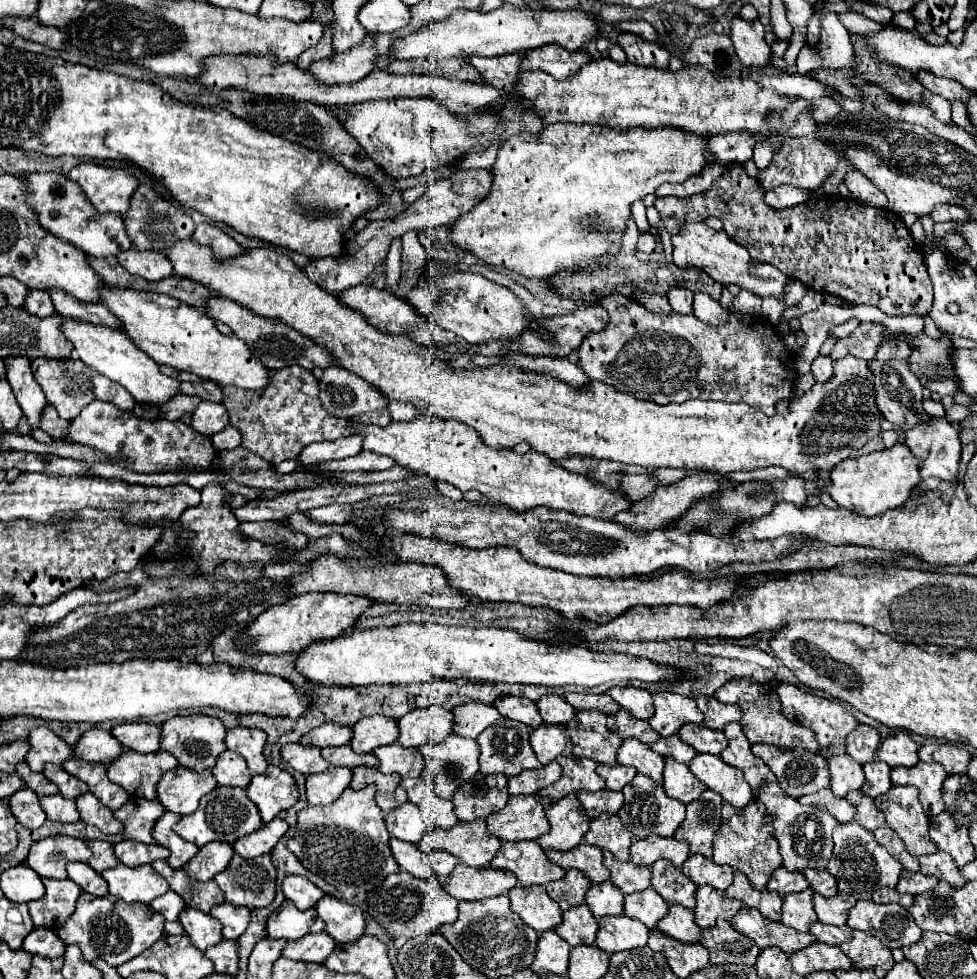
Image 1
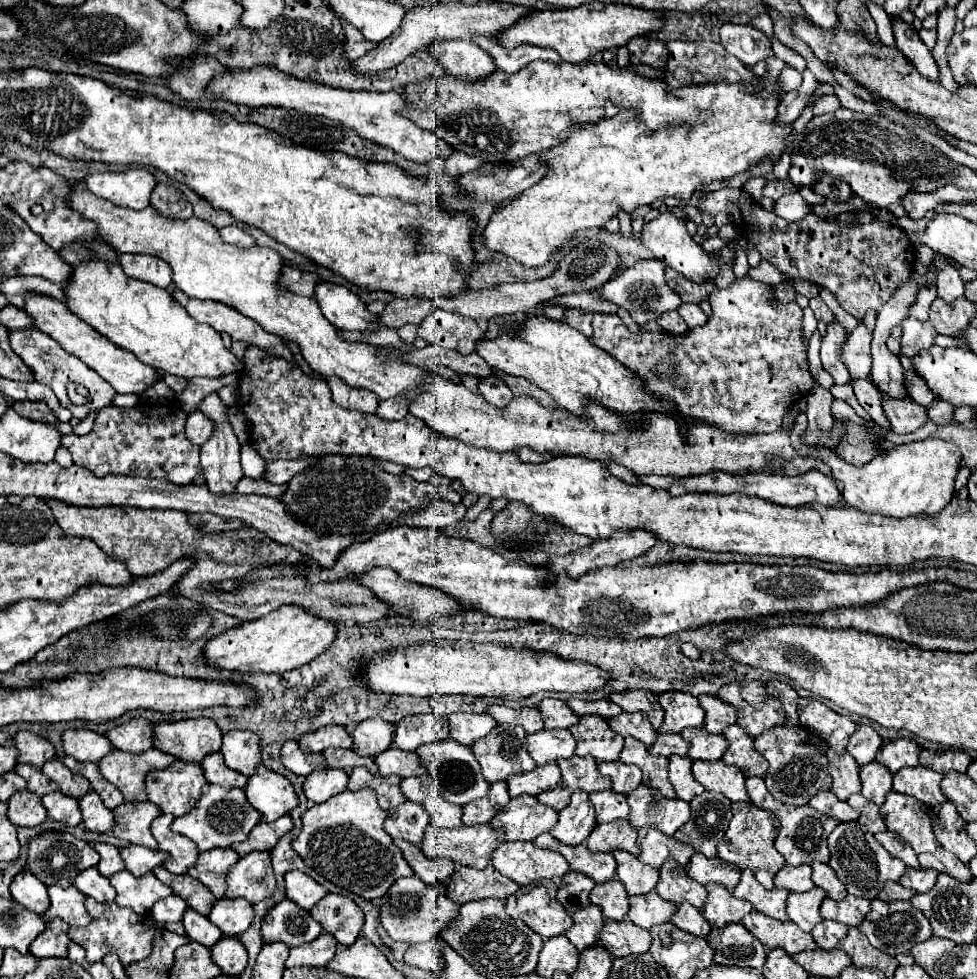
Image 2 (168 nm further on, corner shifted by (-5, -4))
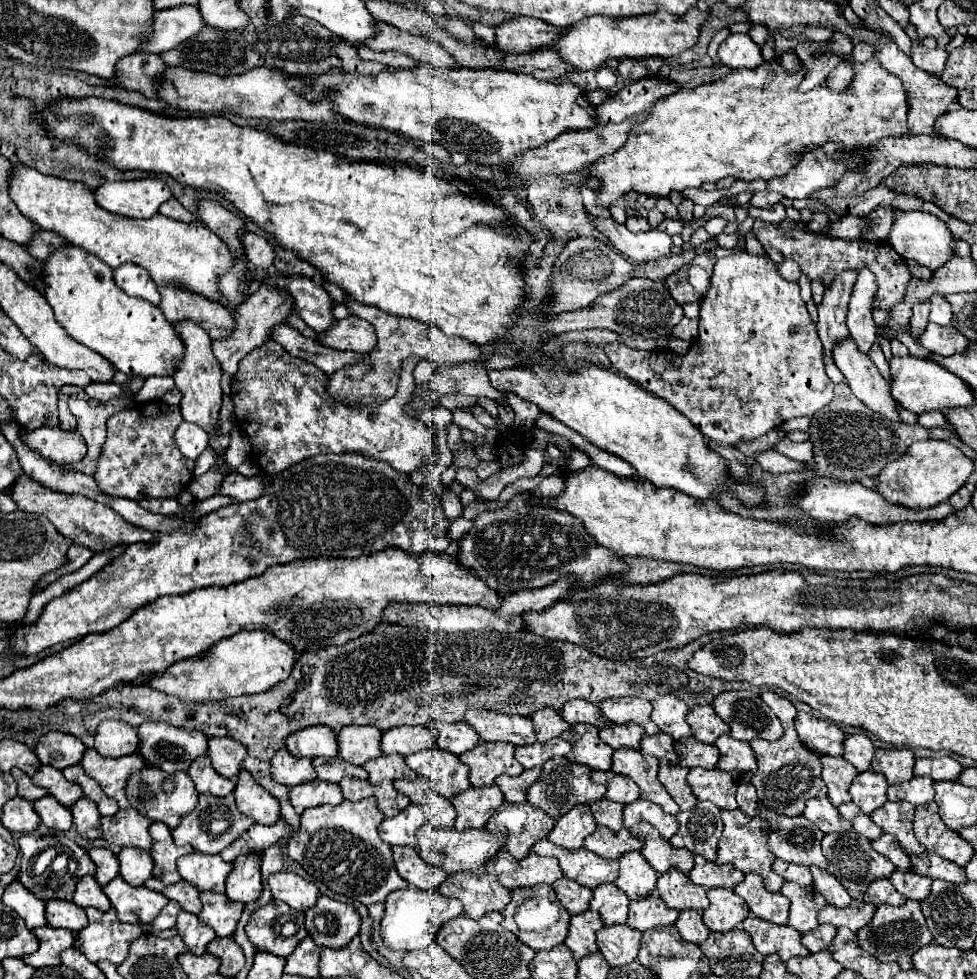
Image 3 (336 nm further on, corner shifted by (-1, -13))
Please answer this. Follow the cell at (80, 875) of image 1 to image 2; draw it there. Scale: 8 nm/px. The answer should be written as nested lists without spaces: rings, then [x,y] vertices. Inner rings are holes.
[[[88,868],[82,874],[76,876],[74,886],[84,894],[98,902],[112,902],[116,896],[116,890],[110,886],[108,878],[104,878],[98,868]]]

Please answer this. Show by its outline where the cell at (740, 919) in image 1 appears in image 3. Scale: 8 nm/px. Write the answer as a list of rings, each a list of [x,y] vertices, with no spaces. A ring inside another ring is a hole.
[[[746,917],[742,929],[752,937],[754,947],[762,955],[776,953],[782,961],[790,957],[806,957],[810,951],[800,943],[800,933],[790,925],[774,925],[760,917]]]

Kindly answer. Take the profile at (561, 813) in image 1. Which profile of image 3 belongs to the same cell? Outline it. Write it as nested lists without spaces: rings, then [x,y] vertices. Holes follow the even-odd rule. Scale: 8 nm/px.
[[[588,805],[572,807],[562,819],[556,821],[554,829],[548,835],[548,841],[564,849],[580,849],[584,839],[596,829],[596,821]]]

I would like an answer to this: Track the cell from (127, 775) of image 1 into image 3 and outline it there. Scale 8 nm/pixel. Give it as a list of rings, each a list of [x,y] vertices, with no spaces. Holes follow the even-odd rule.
[[[86,749],[80,765],[92,779],[100,783],[102,791],[108,797],[118,801],[120,809],[126,809],[128,807],[128,799],[124,795],[126,777],[140,771],[144,767],[144,759],[138,753],[118,759],[106,759],[96,749]]]

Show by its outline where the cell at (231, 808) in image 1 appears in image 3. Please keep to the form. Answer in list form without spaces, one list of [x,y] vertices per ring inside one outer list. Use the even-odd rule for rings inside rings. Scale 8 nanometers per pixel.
[[[204,793],[200,795],[196,809],[180,819],[180,825],[172,831],[172,837],[176,845],[192,845],[200,853],[220,853],[234,839],[238,839],[250,825],[254,825],[254,821],[238,811],[234,795],[214,797],[210,793]]]

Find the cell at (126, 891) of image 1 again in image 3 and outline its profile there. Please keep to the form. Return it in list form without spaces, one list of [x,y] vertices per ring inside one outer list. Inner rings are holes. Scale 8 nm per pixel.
[[[122,877],[112,879],[102,887],[112,907],[118,911],[118,917],[126,923],[150,923],[156,919],[158,911],[166,907],[168,899],[162,893],[142,887],[130,887]]]

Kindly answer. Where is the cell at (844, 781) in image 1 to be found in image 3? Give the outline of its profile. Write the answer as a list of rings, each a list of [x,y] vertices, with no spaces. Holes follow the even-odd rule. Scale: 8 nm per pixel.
[[[822,757],[822,779],[828,787],[828,797],[838,807],[840,803],[850,801],[848,787],[858,771],[842,757]]]

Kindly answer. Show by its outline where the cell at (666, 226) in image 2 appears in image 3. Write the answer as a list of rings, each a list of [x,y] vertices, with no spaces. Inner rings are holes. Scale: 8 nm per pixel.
[[[590,215],[590,219],[594,221],[596,229],[604,233],[606,239],[614,245],[614,249],[628,261],[648,263],[662,255],[668,255],[668,249],[672,249],[670,235],[658,229],[650,229],[646,233],[632,233],[626,229],[626,225],[616,223],[612,217],[598,219]]]

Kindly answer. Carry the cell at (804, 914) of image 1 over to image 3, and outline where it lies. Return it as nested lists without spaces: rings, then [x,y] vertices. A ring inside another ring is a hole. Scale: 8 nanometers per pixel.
[[[784,883],[782,895],[790,899],[790,925],[798,933],[808,933],[818,927],[818,911],[826,905],[826,899],[816,891],[814,885],[802,887],[798,883]]]

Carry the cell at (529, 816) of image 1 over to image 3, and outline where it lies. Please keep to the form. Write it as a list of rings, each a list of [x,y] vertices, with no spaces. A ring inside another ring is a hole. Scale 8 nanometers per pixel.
[[[502,803],[502,807],[498,807],[498,813],[494,813],[486,825],[490,833],[506,835],[506,849],[516,859],[524,859],[530,853],[532,845],[544,839],[552,827],[554,819],[530,803]]]

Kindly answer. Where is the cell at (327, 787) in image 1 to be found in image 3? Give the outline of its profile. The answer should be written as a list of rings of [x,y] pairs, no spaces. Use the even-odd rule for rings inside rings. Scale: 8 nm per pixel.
[[[314,779],[314,781],[292,787],[288,797],[292,799],[292,805],[298,813],[302,813],[308,807],[318,807],[318,805],[326,805],[326,803],[328,805],[338,805],[344,799],[342,791],[340,791],[340,785],[320,781],[320,779]]]

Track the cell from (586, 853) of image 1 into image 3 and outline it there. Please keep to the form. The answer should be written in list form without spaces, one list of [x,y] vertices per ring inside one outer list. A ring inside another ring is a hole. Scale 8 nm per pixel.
[[[540,839],[532,847],[532,851],[536,855],[556,857],[560,861],[564,877],[570,877],[590,889],[596,889],[602,883],[612,883],[618,877],[618,861],[598,857],[596,853],[586,851],[584,847],[580,847],[578,851],[566,851],[564,847],[558,847],[548,839]]]

